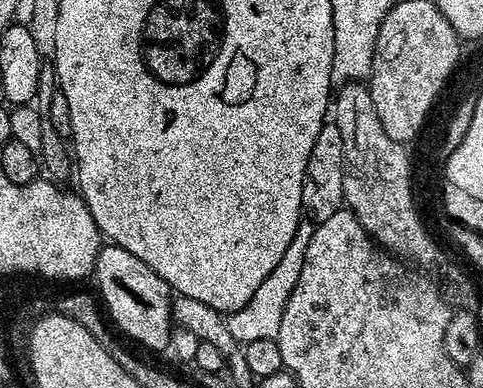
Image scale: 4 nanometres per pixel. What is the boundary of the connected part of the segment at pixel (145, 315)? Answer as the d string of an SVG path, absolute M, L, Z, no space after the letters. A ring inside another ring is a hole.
M103 245L96 256L92 278L98 281L97 297L113 325L115 322L132 341L139 342L146 350L162 350L170 346L172 291L167 282L160 280L160 276L144 264L144 260L136 260L132 252L119 246Z

